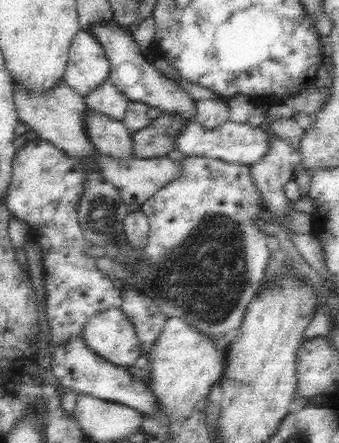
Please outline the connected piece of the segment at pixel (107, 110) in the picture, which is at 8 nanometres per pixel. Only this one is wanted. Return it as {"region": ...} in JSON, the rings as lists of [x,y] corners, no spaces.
{"region":[[[110,80],[103,81],[103,85],[99,85],[97,89],[88,91],[84,98],[88,109],[119,121],[122,121],[129,102]]]}

